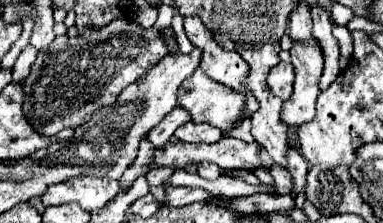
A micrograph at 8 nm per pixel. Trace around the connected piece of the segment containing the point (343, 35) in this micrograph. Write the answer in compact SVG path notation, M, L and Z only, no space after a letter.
M333 24L333 35L337 39L340 55L350 59L353 54L353 39L346 26Z

